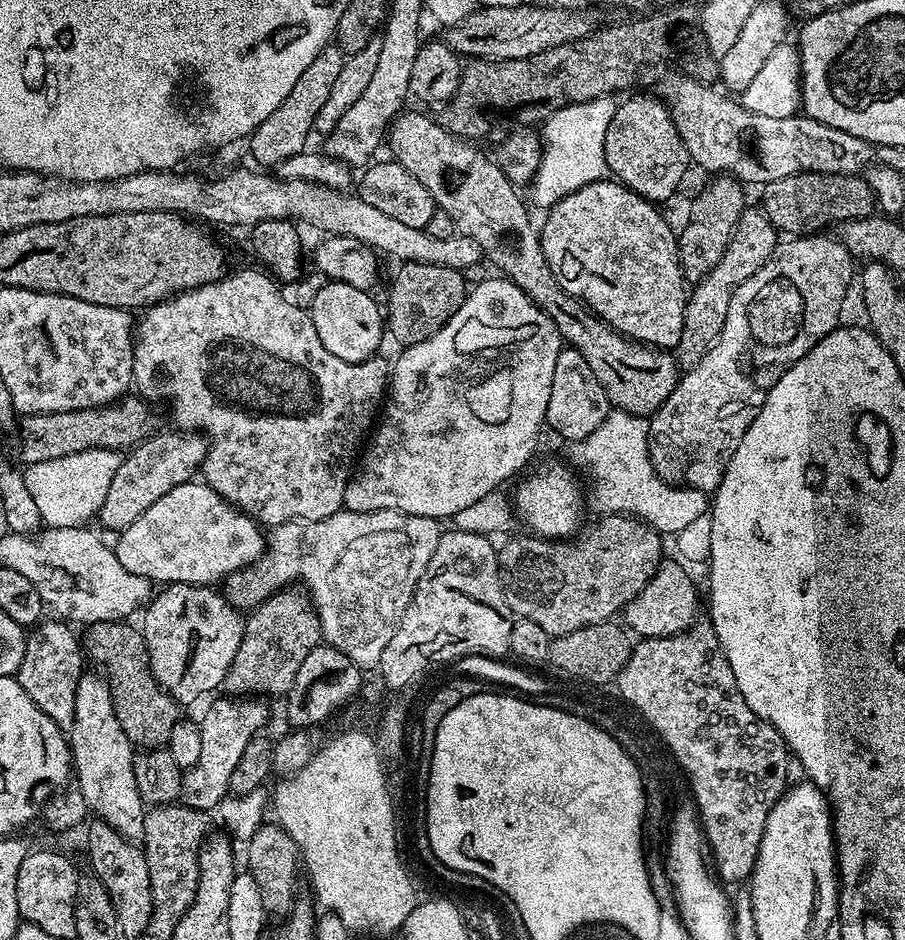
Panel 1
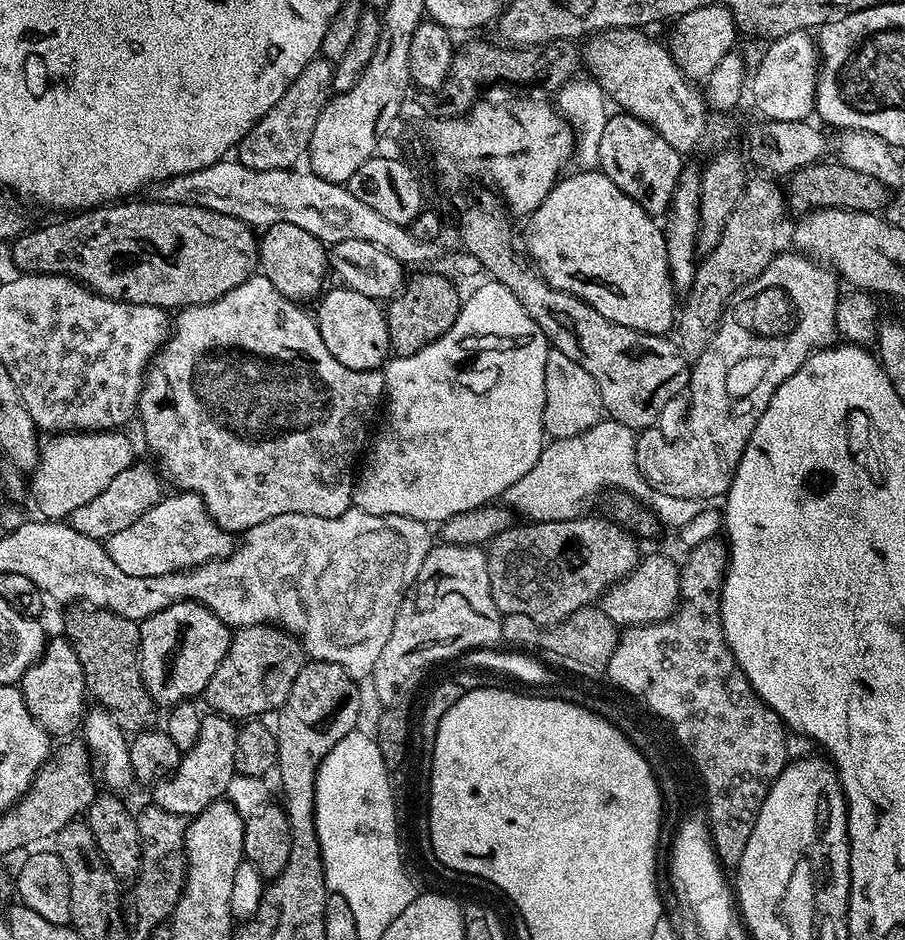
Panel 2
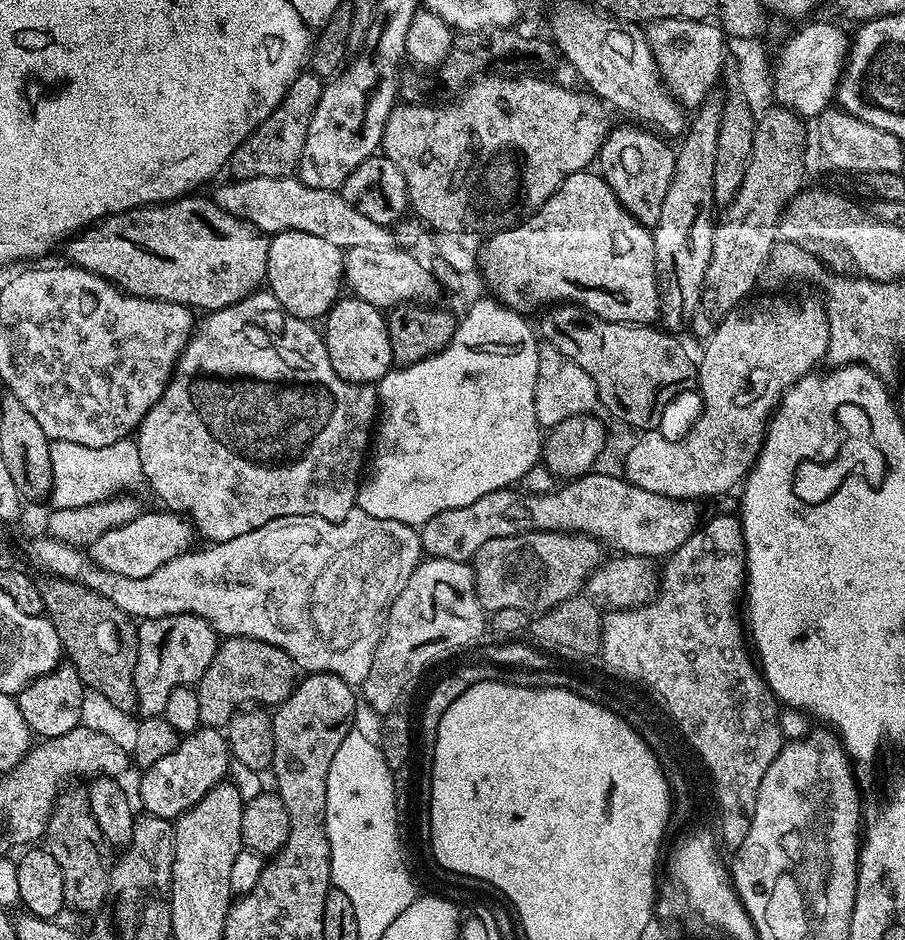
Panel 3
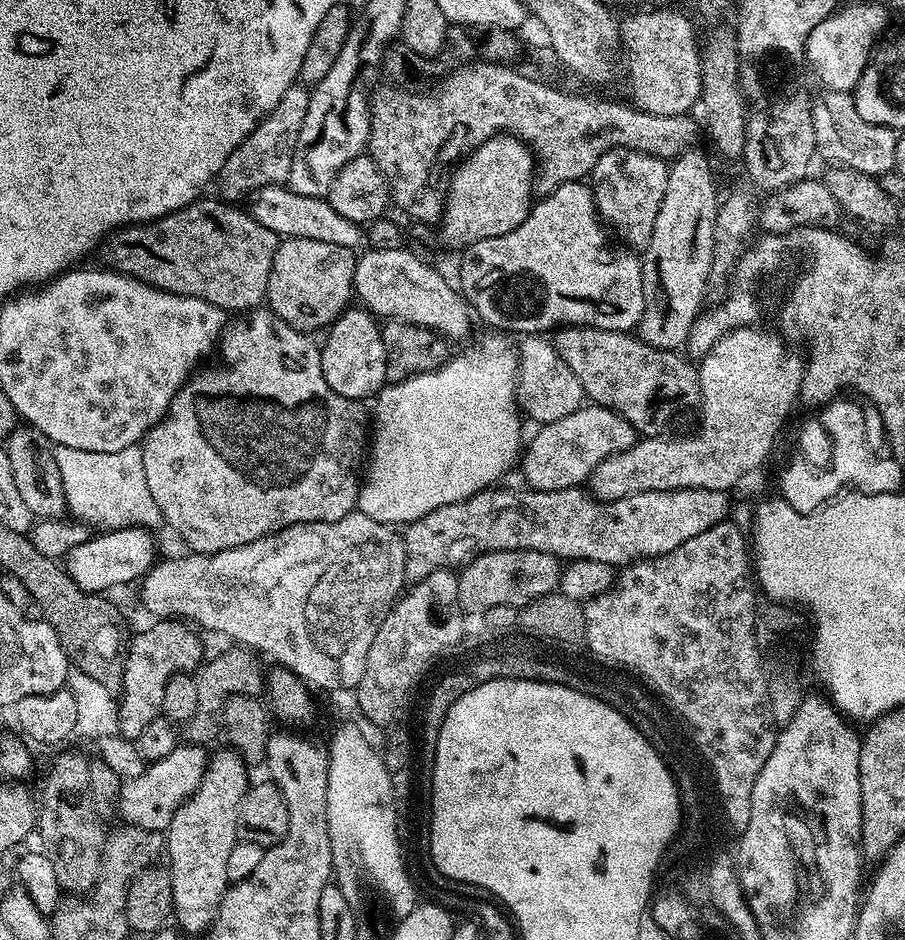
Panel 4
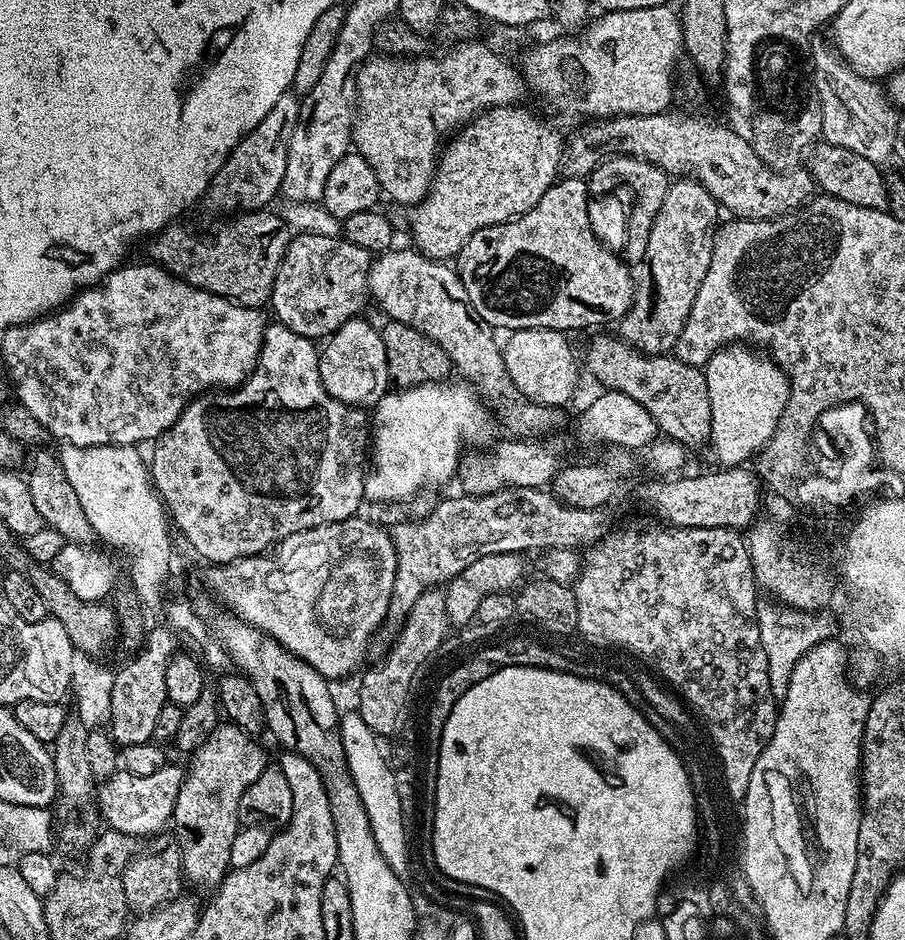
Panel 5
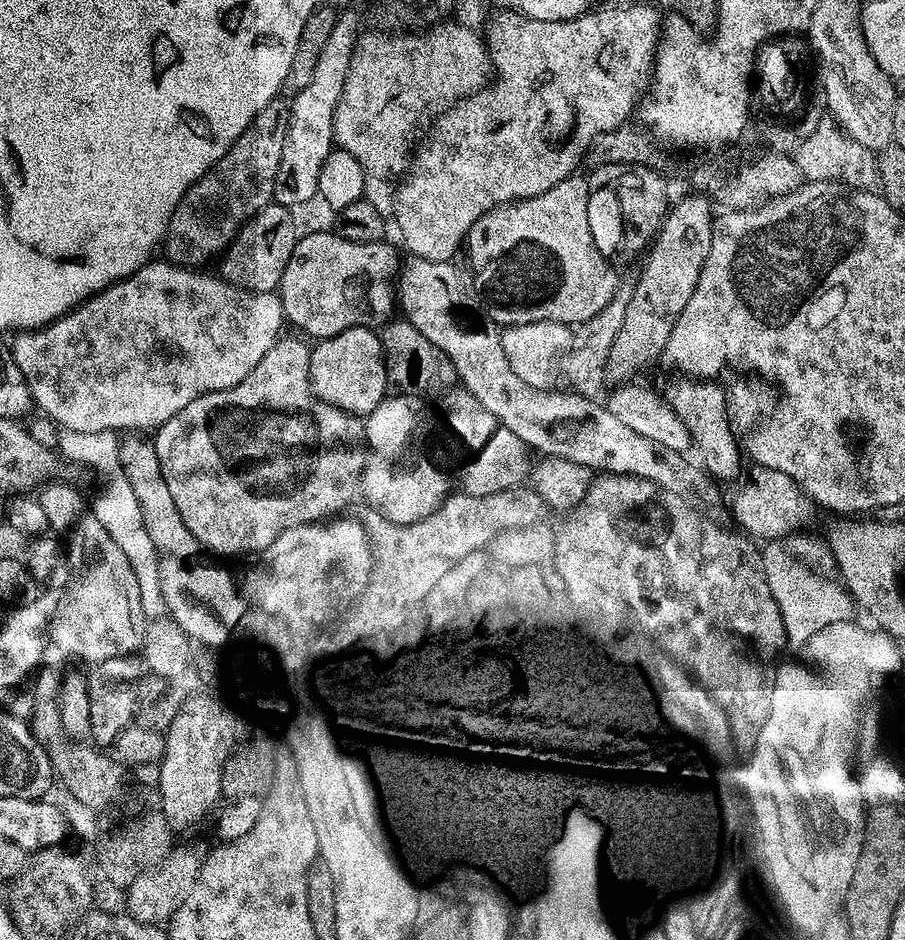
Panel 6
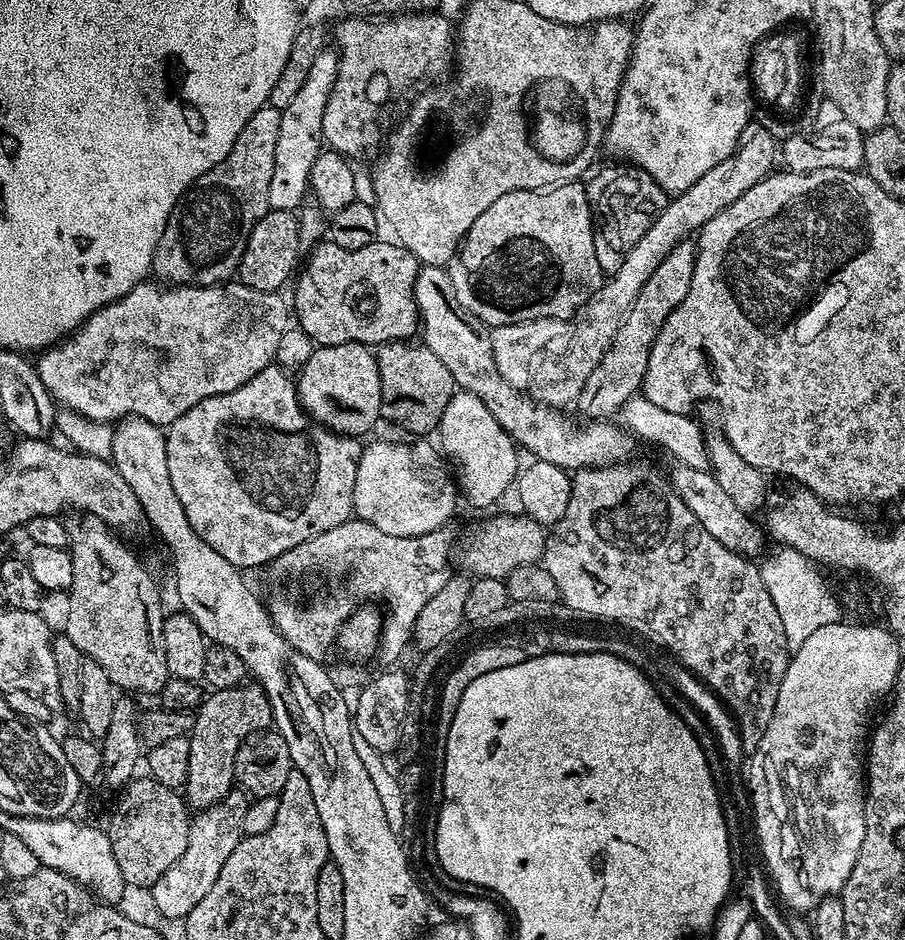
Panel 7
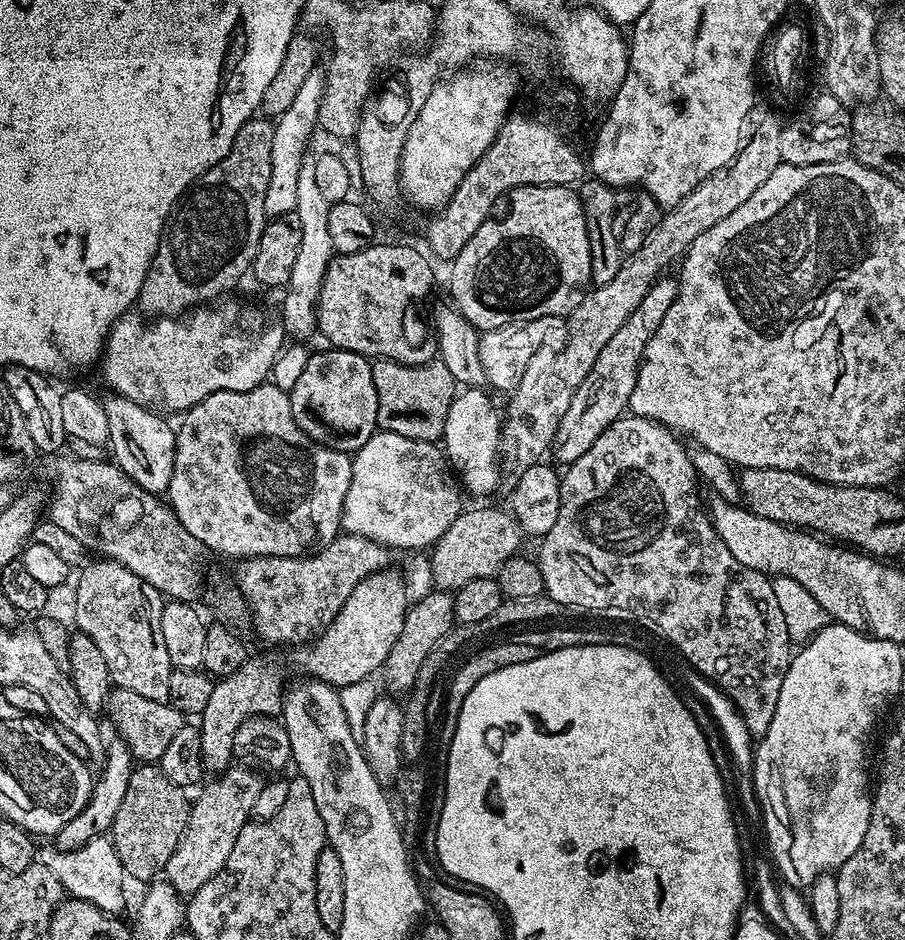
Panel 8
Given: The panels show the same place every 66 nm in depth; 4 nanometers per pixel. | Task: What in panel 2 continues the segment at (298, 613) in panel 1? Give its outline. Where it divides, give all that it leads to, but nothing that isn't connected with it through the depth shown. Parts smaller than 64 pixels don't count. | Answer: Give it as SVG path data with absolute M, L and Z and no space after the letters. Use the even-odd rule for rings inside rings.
M267 624L239 628L233 633L226 657L207 683L203 699L213 713L231 720L275 713L289 696L305 662L304 648L292 633Z

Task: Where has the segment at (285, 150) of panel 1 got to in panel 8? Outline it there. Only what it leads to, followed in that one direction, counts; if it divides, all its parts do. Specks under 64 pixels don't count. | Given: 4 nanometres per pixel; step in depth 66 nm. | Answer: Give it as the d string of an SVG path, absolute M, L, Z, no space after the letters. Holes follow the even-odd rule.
M257 114L238 130L234 146L222 162L218 162L180 197L163 232L160 233L158 250L152 259L150 270L142 282L138 308L141 313L153 317L179 317L197 306L208 306L228 292L243 276L249 275L256 258L258 242L264 233L266 217L264 199L266 186L270 186L270 149L274 143L274 123Z

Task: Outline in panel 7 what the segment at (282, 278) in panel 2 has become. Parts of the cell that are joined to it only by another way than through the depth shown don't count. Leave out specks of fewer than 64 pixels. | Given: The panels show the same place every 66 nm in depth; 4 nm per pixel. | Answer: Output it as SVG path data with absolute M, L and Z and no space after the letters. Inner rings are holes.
M376 238L368 246L363 246L362 249L358 250L347 250L346 247L338 246L337 243L331 240L319 241L312 249L311 256L308 260L306 268L299 271L297 278L295 279L294 285L294 298L292 297L292 308L294 316L298 318L298 322L305 334L310 336L314 341L315 345L319 347L334 346L334 345L346 345L346 344L367 344L369 346L379 346L390 342L391 340L406 340L411 341L412 336L417 335L418 325L420 324L420 312L416 309L416 299L414 298L414 282L418 278L418 274L421 270L421 262L414 255L410 254L410 250L406 250L399 242L391 242L387 244L382 238Z

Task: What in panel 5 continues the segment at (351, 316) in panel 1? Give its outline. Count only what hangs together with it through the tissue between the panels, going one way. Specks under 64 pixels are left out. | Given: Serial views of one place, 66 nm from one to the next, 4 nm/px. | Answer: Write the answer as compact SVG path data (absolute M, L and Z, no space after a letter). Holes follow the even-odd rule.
M364 318L346 321L337 332L323 341L319 353L322 386L326 386L326 394L338 398L338 402L368 410L389 391L386 346L377 325L367 324Z

